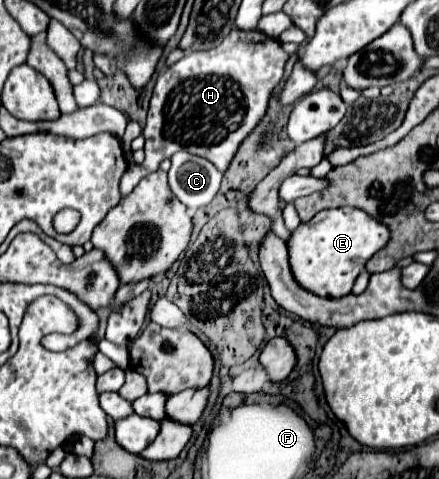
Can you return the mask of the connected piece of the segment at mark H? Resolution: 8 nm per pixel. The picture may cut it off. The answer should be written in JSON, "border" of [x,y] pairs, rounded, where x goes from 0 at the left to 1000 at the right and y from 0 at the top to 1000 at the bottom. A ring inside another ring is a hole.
{"border":[[[531,65],[508,81],[503,94],[485,98],[481,106],[431,106],[412,127],[390,136],[376,152],[362,157],[349,203],[339,215],[339,236],[335,236],[335,261],[326,269],[330,286],[330,336],[317,349],[294,349],[271,382],[276,411],[294,407],[298,395],[339,361],[358,357],[362,340],[371,332],[385,332],[403,315],[426,315],[453,328],[467,328],[481,336],[503,361],[513,361],[544,315],[549,299],[576,278],[576,269],[590,261],[590,253],[604,244],[613,207],[622,186],[636,177],[645,165],[649,132],[658,115],[645,106],[640,90],[622,77],[608,77],[604,69],[590,65]]]}

